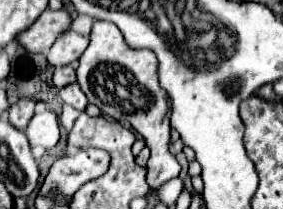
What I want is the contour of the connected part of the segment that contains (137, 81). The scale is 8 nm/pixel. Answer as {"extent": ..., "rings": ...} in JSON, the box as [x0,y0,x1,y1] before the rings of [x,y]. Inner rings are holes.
{"extent":[77,22,179,188],"rings":[[[95,22],[91,30],[91,42],[79,58],[77,82],[91,104],[99,106],[103,116],[119,122],[129,122],[151,148],[151,158],[147,162],[147,182],[153,188],[179,176],[179,162],[169,152],[169,100],[167,92],[157,80],[157,60],[149,50],[127,48],[119,28],[111,22]]]}

